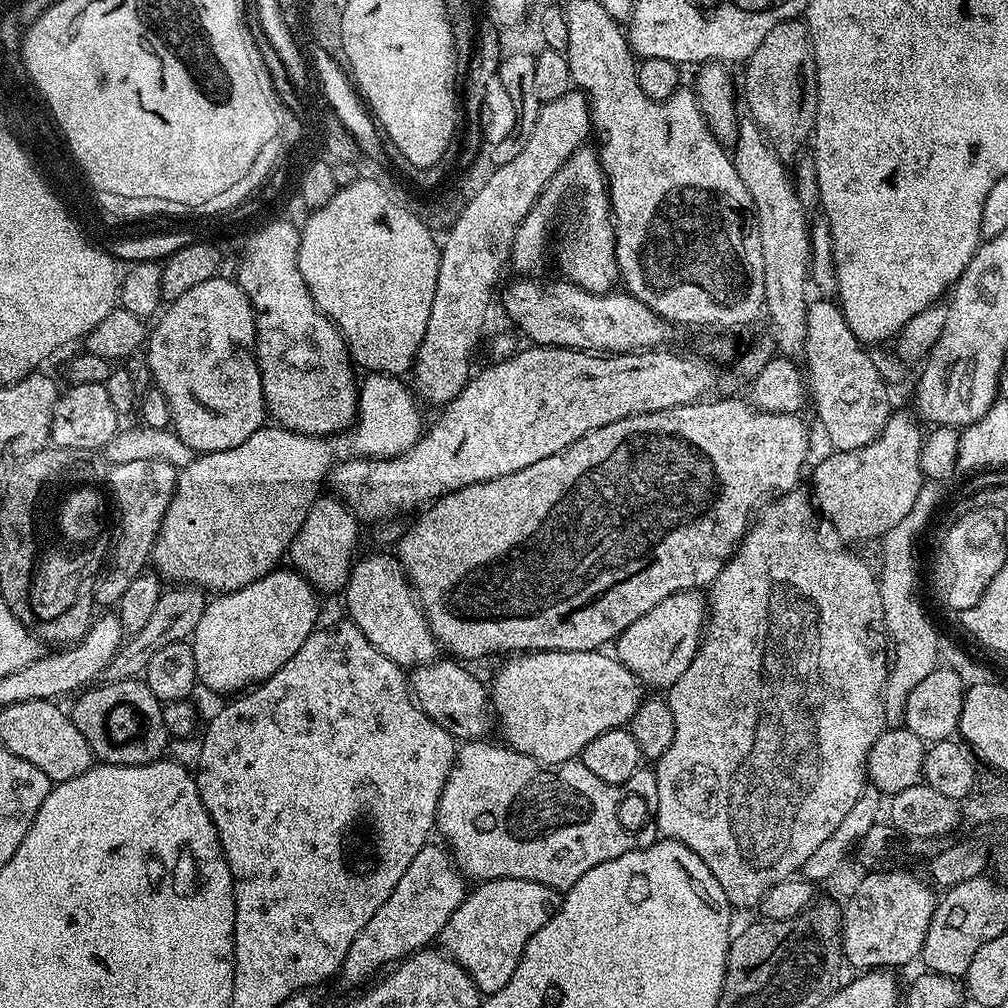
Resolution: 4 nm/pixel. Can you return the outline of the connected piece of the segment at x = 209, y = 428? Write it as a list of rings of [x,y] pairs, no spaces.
[[[217,274],[209,278],[206,282],[201,282],[199,286],[186,290],[182,298],[171,301],[159,313],[158,319],[151,325],[150,335],[146,341],[146,351],[148,354],[148,368],[152,372],[152,382],[155,387],[166,394],[166,402],[172,411],[171,431],[186,442],[186,446],[192,448],[193,453],[203,454],[205,452],[221,452],[222,450],[234,450],[234,446],[242,446],[250,434],[254,434],[266,424],[266,409],[264,407],[264,395],[262,394],[262,378],[258,370],[256,361],[256,312],[252,309],[252,303],[246,293],[240,289],[235,279],[224,277],[224,274]]]

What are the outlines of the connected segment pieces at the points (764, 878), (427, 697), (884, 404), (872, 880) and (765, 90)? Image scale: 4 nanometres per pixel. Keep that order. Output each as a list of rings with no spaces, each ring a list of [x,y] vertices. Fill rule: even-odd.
[[[793,490],[777,495],[771,502],[763,505],[762,511],[755,517],[754,523],[744,533],[744,539],[736,545],[735,552],[724,563],[724,569],[712,580],[710,587],[707,589],[706,627],[700,642],[700,648],[696,652],[694,660],[690,662],[690,666],[686,666],[686,674],[682,674],[682,678],[678,678],[678,682],[674,682],[666,692],[670,714],[674,716],[674,740],[670,742],[670,748],[666,750],[666,754],[662,754],[662,758],[655,761],[654,764],[656,785],[658,786],[657,833],[663,839],[677,840],[682,842],[682,846],[694,850],[694,854],[698,854],[698,858],[702,858],[702,862],[706,862],[706,866],[710,869],[710,874],[714,874],[714,878],[718,878],[718,886],[722,886],[729,904],[736,910],[740,910],[740,908],[755,909],[759,905],[760,899],[766,894],[766,890],[770,890],[770,886],[774,886],[783,880],[793,879],[803,869],[806,858],[810,858],[810,854],[814,854],[814,850],[818,850],[818,846],[822,846],[822,842],[826,842],[826,838],[830,838],[830,834],[834,834],[834,830],[845,827],[844,819],[846,814],[850,814],[850,806],[854,806],[854,802],[858,802],[858,798],[864,793],[866,787],[870,746],[874,746],[874,742],[881,736],[886,727],[884,718],[884,683],[888,681],[890,641],[884,627],[884,607],[880,597],[880,582],[877,573],[873,569],[872,572],[868,569],[866,561],[859,560],[854,553],[840,548],[844,546],[842,546],[836,533],[833,532],[832,525],[818,515],[817,509],[814,507],[813,497],[807,491],[804,491],[805,493],[800,491]]]
[[[437,658],[431,664],[420,664],[411,669],[410,691],[412,699],[442,730],[446,730],[460,742],[487,737],[492,723],[490,692],[478,677],[467,672],[463,663],[452,658]],[[456,663],[456,664],[455,664]],[[464,667],[464,668],[463,668]]]
[[[816,298],[809,303],[808,313],[806,314],[806,346],[804,347],[804,355],[802,357],[803,363],[808,363],[808,370],[806,368],[806,384],[810,389],[810,404],[816,407],[816,416],[820,419],[820,424],[824,427],[824,432],[828,435],[828,440],[833,445],[831,446],[835,451],[855,450],[864,445],[868,445],[878,436],[883,430],[885,422],[888,421],[892,413],[892,406],[890,406],[890,391],[889,385],[881,378],[874,362],[871,353],[865,348],[865,345],[860,343],[859,338],[854,334],[854,330],[850,330],[850,326],[846,322],[846,318],[840,313],[839,307],[831,299]]]
[[[872,870],[860,880],[860,885],[852,892],[852,897],[842,908],[842,950],[844,964],[856,970],[896,970],[899,964],[908,964],[924,951],[930,918],[936,909],[937,893],[927,879],[912,872],[892,872],[896,870]]]
[[[800,18],[778,22],[778,26],[762,38],[758,50],[750,54],[743,68],[742,100],[752,111],[749,112],[751,119],[763,130],[781,160],[791,161],[801,151],[799,148],[809,143],[818,110],[816,67],[807,23]]]

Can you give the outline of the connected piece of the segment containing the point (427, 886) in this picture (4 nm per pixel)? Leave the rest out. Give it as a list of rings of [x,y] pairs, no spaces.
[[[435,842],[425,844],[422,850],[418,850],[418,854],[414,854],[414,862],[406,866],[402,878],[398,878],[398,886],[394,886],[390,898],[378,906],[374,918],[370,918],[370,922],[362,926],[358,938],[354,938],[344,959],[342,977],[345,982],[363,985],[367,976],[375,977],[393,962],[427,949],[431,945],[428,943],[435,941],[446,922],[450,922],[450,914],[454,914],[454,910],[458,910],[464,901],[464,883],[465,877],[456,867],[451,851],[444,846],[439,848]]]

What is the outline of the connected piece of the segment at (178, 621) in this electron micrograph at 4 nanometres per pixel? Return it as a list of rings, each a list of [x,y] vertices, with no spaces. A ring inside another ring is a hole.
[[[172,586],[161,591],[158,598],[158,607],[153,611],[152,617],[138,630],[138,634],[128,636],[121,643],[120,651],[110,662],[106,662],[102,673],[103,683],[126,682],[143,677],[148,669],[150,658],[162,650],[162,646],[170,646],[174,642],[185,642],[191,637],[193,630],[198,626],[198,618],[202,618],[206,596],[201,589],[195,586]]]

